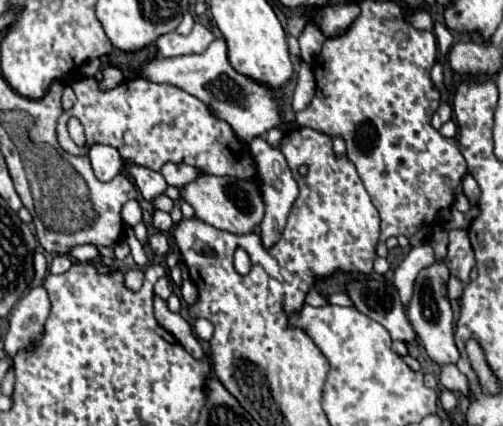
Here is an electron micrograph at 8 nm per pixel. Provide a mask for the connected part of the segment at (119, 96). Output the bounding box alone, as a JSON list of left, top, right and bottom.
[57,79,255,179]

